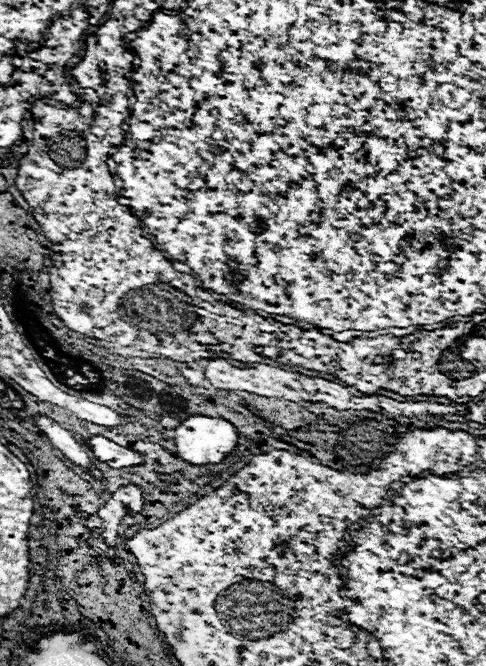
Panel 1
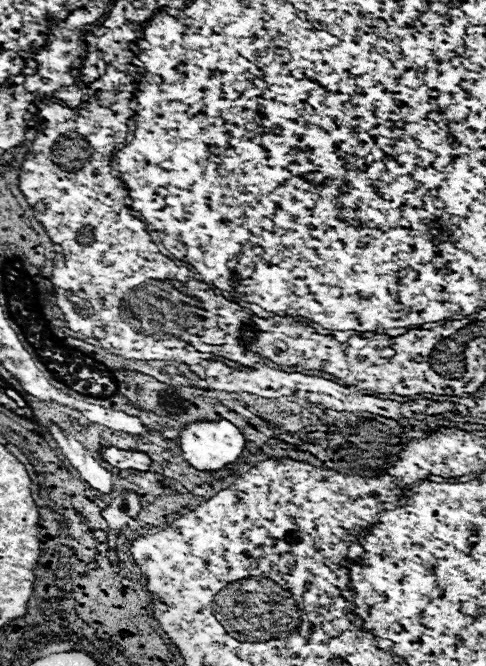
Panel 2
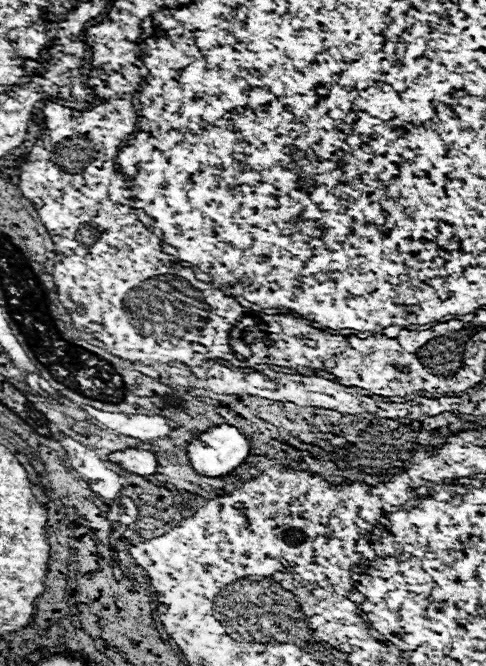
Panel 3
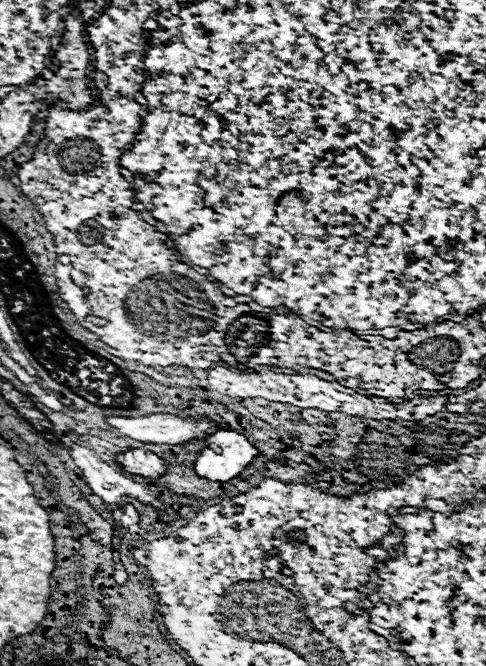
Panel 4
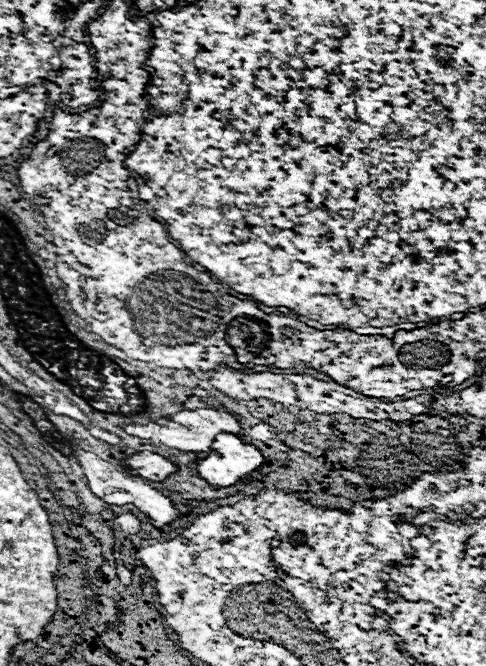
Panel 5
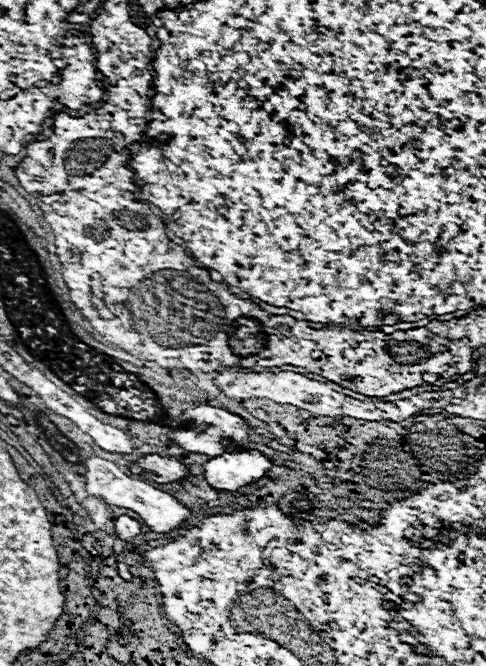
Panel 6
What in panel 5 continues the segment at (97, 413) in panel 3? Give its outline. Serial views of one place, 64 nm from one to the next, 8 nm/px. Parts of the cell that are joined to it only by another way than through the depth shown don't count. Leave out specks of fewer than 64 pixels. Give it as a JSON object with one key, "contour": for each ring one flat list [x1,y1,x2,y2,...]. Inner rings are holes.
{"contour":[[208,408,182,410,178,414,172,414,170,418,160,418,158,422,148,422,148,424,122,424,120,428,126,434,130,434,130,436,138,436,142,440,166,444,166,446,172,446,172,448,178,448,178,450,186,450,186,452,210,452,212,440,220,432,240,434,240,424,234,420,232,414,218,412,218,410,208,410]]}

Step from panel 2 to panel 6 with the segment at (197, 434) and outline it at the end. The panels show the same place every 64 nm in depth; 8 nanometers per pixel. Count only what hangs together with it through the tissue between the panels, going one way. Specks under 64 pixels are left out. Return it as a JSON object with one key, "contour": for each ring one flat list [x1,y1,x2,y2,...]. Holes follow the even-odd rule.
{"contour":[[234,450,202,464,206,482,216,490,238,490,266,474,272,462,258,450]]}

